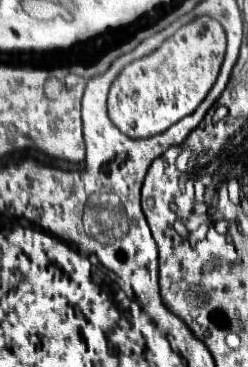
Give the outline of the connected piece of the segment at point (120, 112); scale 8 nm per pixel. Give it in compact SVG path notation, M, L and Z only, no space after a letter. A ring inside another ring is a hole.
M197 17L171 35L151 55L127 65L113 81L107 109L113 125L131 139L147 139L167 131L193 113L213 87L225 55L223 27L211 17Z

